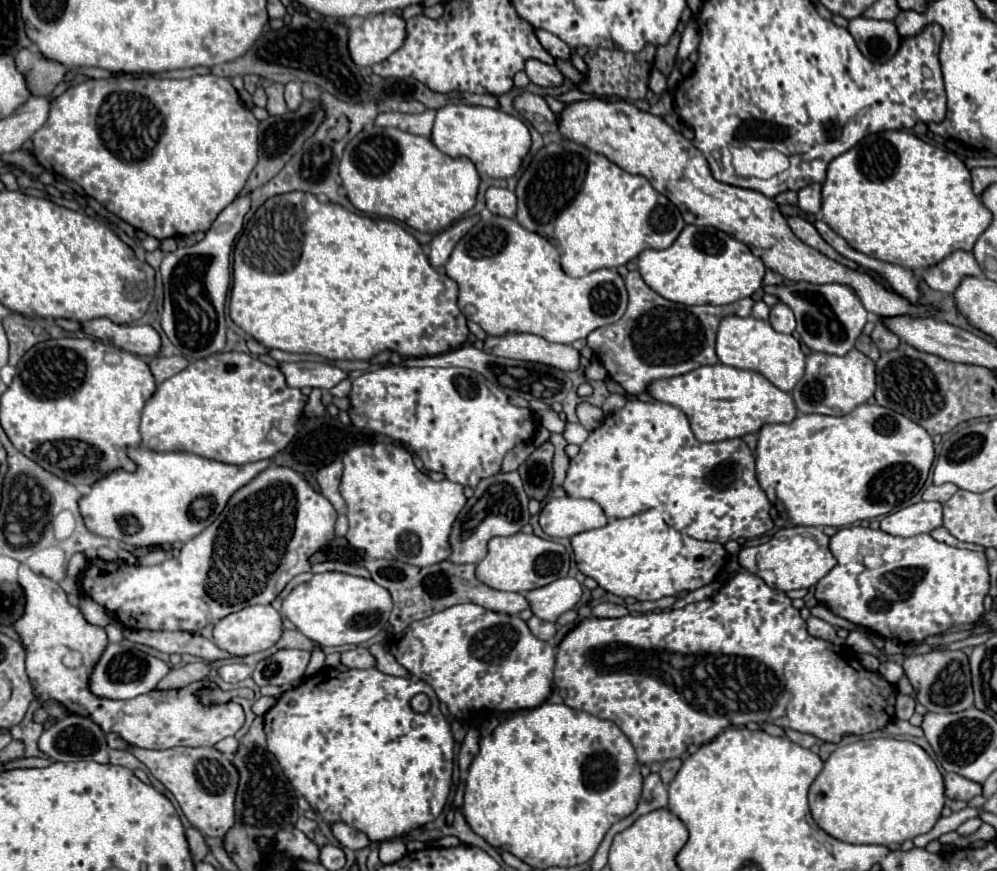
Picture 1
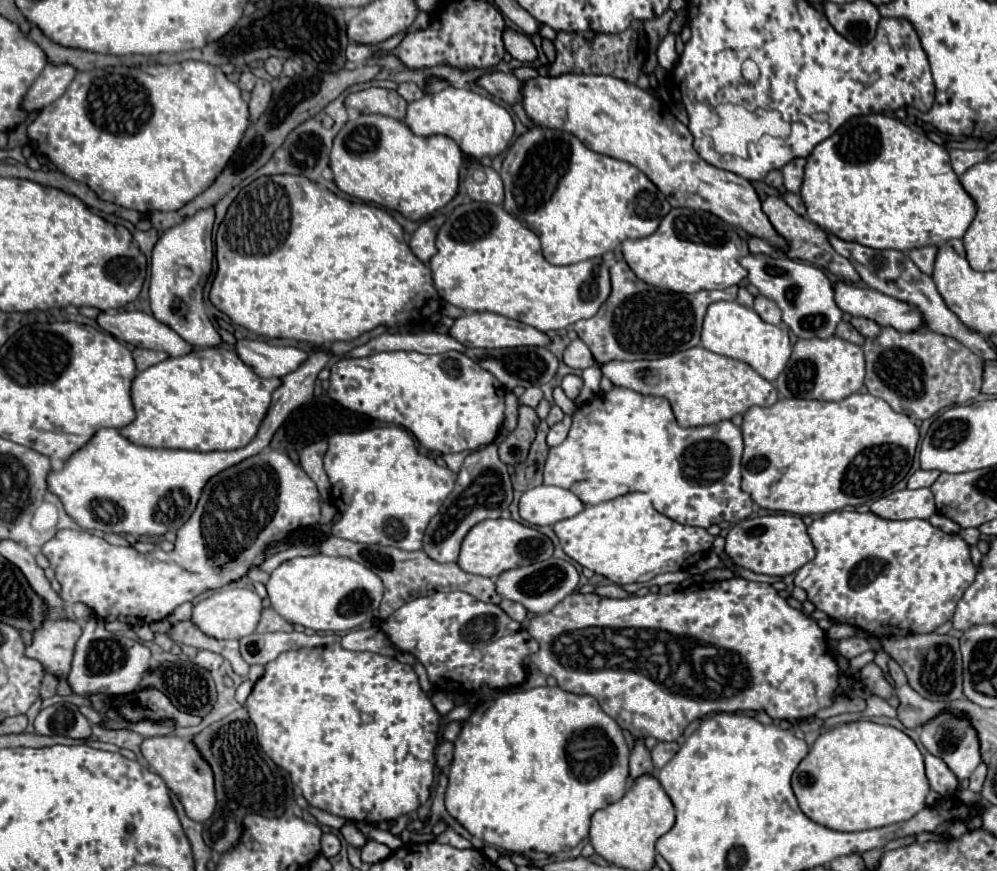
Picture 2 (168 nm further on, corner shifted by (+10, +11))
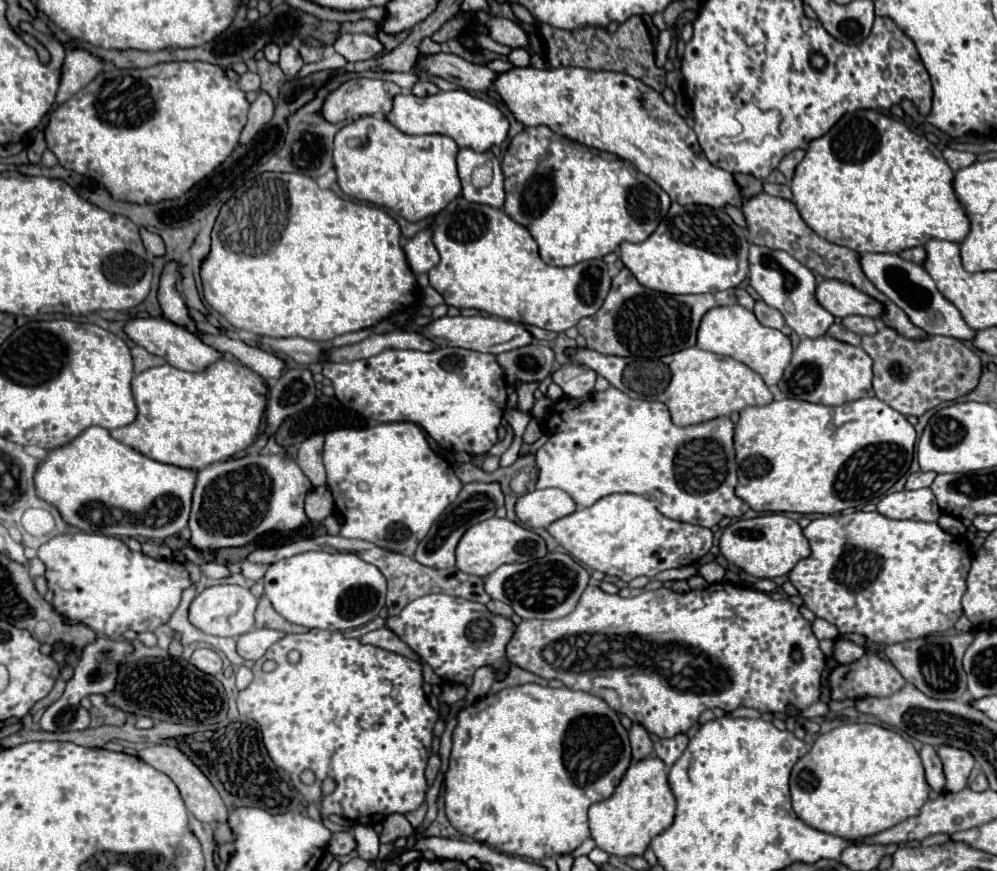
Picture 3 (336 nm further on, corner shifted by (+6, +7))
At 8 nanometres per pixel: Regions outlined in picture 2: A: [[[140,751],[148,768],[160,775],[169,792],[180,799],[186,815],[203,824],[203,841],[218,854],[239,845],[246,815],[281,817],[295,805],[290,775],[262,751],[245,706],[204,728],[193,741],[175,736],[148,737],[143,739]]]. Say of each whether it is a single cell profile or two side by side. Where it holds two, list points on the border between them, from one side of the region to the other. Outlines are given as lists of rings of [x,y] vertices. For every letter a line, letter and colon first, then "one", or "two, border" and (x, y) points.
A: two, border (193, 739), (200, 755), (210, 765), (214, 780), (216, 804), (213, 812), (203, 824)

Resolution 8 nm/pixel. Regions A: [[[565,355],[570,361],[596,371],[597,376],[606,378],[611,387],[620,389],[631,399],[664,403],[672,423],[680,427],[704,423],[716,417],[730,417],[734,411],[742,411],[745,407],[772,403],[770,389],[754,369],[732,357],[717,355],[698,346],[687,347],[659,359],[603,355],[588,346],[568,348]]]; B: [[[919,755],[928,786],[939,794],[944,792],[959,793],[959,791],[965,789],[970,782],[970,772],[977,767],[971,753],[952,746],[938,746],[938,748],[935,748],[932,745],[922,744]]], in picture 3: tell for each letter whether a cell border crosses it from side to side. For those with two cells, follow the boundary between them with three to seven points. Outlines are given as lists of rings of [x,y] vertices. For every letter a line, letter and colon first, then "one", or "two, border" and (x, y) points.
A: one
B: two, border (937, 748), (936, 752), (942, 764), (946, 791)

